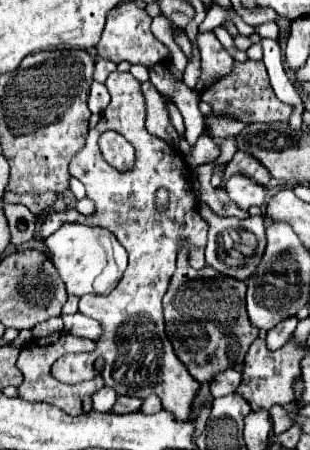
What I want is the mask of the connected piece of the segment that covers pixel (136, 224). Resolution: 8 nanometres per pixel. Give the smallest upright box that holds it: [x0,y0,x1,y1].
[41,72,207,420]

